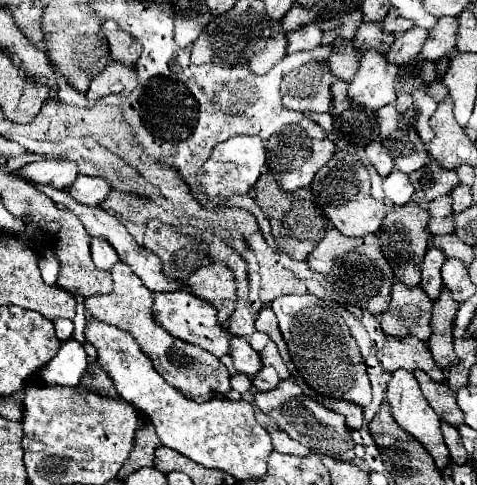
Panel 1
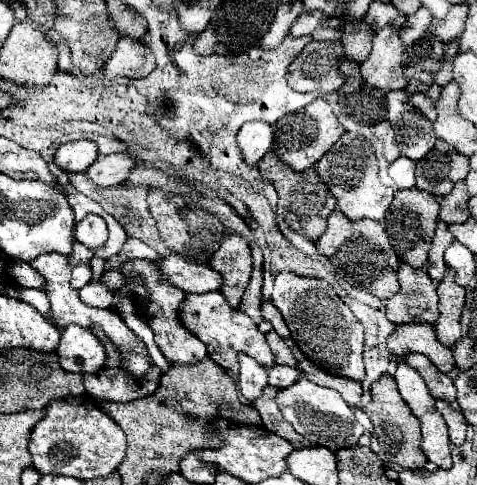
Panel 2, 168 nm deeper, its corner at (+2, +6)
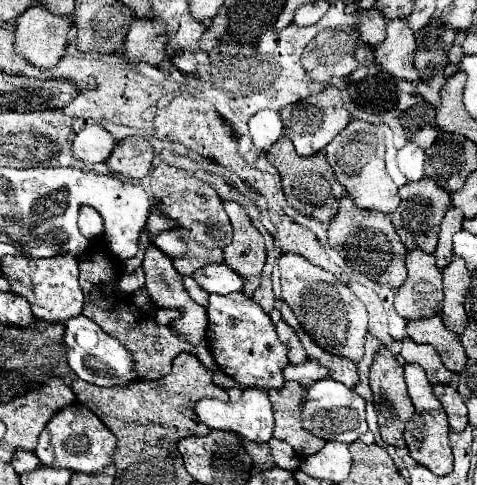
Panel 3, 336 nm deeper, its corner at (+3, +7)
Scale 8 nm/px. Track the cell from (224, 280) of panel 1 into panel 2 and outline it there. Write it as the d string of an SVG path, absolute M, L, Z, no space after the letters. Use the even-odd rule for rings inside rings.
M230 231L226 235L226 243L222 243L220 249L214 253L210 267L222 273L226 281L220 291L226 295L230 305L238 307L252 273L252 249L248 241L242 235Z

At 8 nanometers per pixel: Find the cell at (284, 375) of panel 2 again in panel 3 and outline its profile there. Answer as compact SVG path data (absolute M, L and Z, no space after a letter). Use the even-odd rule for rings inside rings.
M307 360L305 364L297 364L297 366L287 364L287 368L283 368L283 378L285 380L293 380L293 382L303 384L303 386L307 386L307 384L311 384L315 380L323 380L327 376L329 376L327 368L323 368L323 366L319 366L319 364L311 362L311 360Z

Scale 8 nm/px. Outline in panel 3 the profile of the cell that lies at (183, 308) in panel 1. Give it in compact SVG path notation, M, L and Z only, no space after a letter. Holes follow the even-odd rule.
M241 292L233 294L209 294L207 298L207 334L205 340L211 344L211 354L219 370L243 386L255 388L279 388L283 382L281 370L289 364L287 346L277 340L271 318Z

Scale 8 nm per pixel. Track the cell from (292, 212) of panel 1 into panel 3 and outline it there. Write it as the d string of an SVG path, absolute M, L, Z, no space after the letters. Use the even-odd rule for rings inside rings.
M283 136L267 152L267 158L281 174L281 184L283 184L283 194L285 194L287 206L295 208L299 214L313 216L319 222L333 220L335 212L331 208L329 182L337 182L337 180L335 180L335 172L331 172L331 166L327 164L327 158L323 152L319 152L317 156L303 158L303 156L297 155L291 140Z

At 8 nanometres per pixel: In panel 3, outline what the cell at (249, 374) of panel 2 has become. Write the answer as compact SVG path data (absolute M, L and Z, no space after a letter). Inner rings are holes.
M245 388L239 402L221 402L203 398L197 402L197 414L199 420L203 420L207 426L217 430L235 430L239 436L255 442L269 442L273 436L273 410L271 402L267 398L267 392L261 388Z

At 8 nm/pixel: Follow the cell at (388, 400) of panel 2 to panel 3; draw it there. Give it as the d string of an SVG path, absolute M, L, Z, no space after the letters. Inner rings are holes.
M381 348L371 364L369 372L369 382L371 382L371 392L373 392L373 402L375 402L375 412L377 412L377 422L379 422L379 432L383 442L395 446L395 448L407 448L403 440L403 430L405 422L409 422L415 414L415 408L407 396L407 386L403 380L403 368L395 360L395 356L387 350Z

